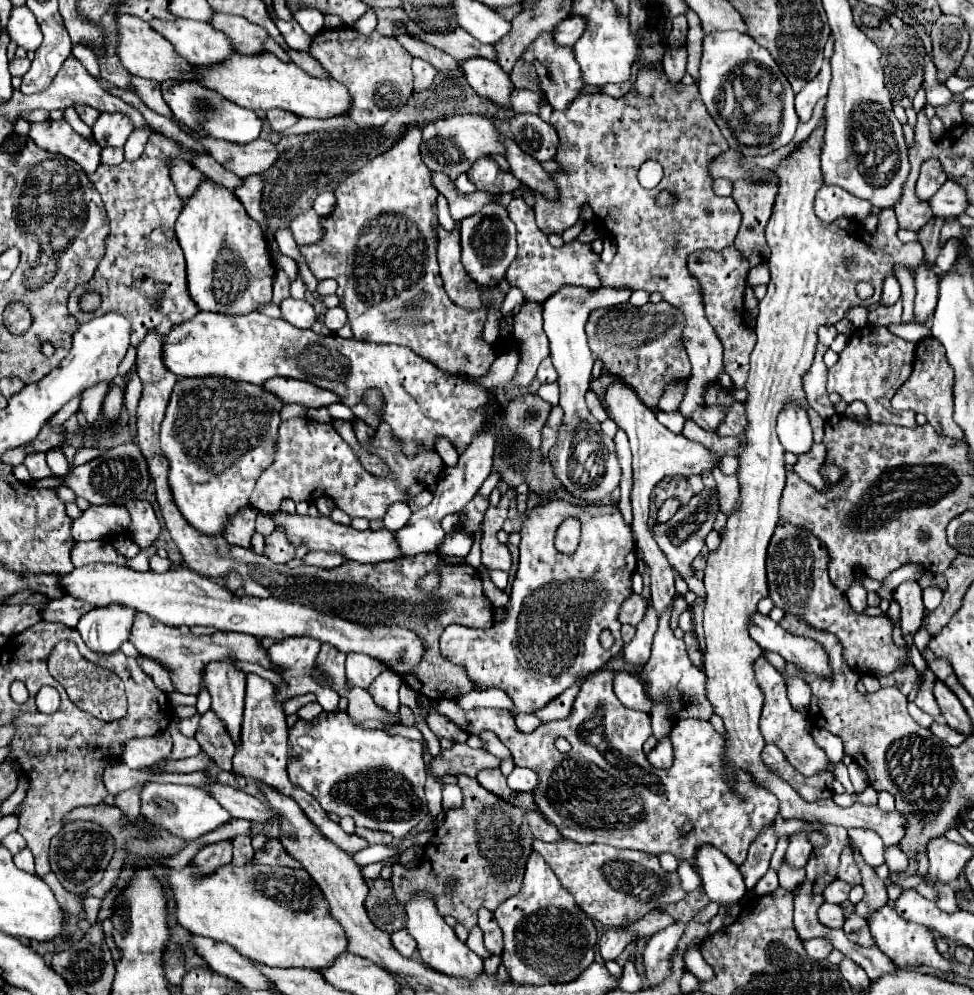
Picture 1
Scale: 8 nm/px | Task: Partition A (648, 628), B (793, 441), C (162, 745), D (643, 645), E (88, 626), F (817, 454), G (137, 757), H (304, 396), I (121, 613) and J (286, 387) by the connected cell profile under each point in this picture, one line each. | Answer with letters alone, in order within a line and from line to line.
A D
B
C G
E I
F
H J

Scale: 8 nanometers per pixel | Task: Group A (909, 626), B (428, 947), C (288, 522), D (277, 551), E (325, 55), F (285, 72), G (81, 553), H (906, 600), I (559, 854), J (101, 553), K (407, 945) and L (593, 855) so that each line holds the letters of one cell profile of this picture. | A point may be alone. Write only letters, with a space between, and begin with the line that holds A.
A H
B
C
D
E
F
G J
I L
K

